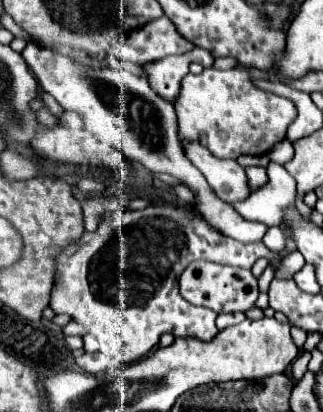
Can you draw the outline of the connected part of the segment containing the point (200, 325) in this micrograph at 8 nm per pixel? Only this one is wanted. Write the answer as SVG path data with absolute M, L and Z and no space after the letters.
M153 204L143 210L121 208L117 212L103 214L99 228L95 232L85 232L75 244L61 250L57 256L55 286L51 292L51 308L55 314L69 314L73 320L83 324L89 334L93 334L103 346L109 346L123 362L135 362L149 354L151 348L159 344L163 334L173 334L175 338L199 338L211 340L219 330L215 326L217 314L209 308L193 306L179 294L179 276L193 260L209 260L217 264L229 264L251 270L259 260L267 258L273 272L281 266L281 256L269 250L263 242L243 244L219 230L213 230L199 214L189 208L173 204Z

